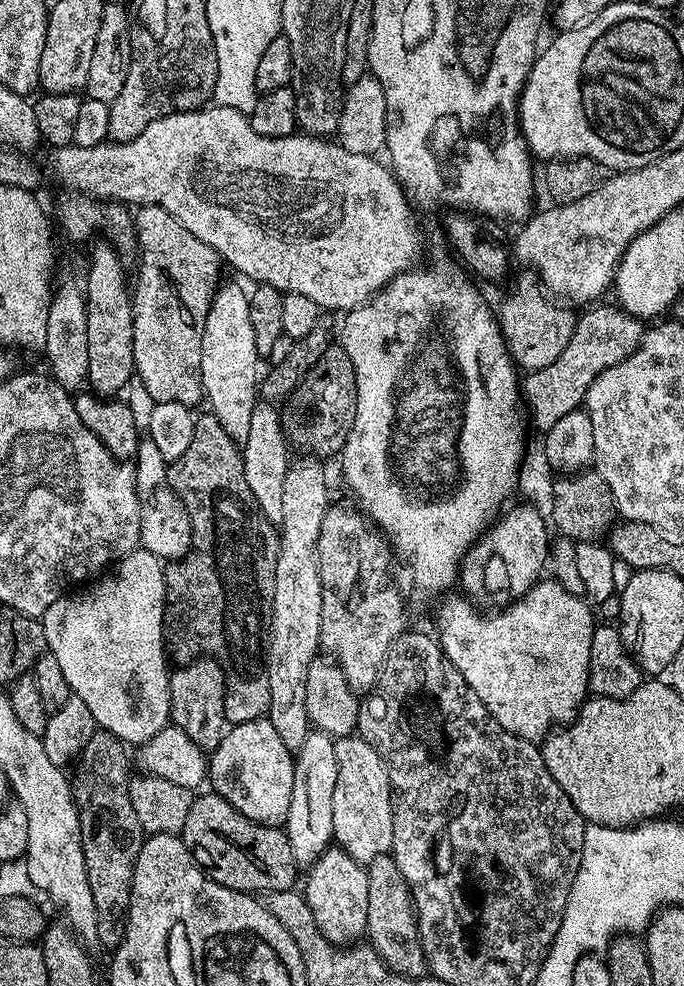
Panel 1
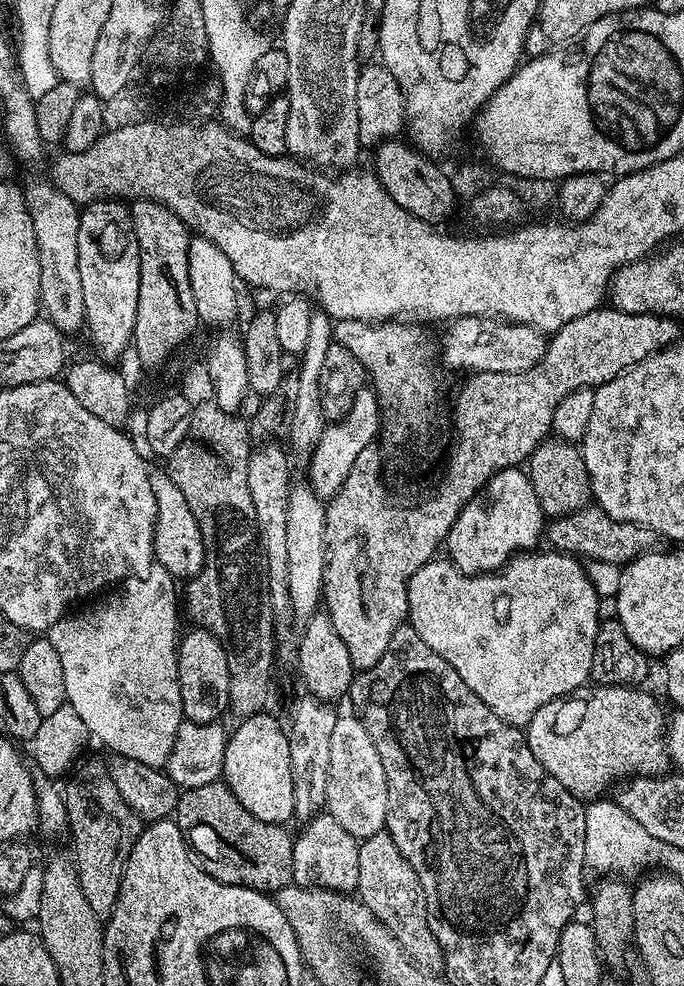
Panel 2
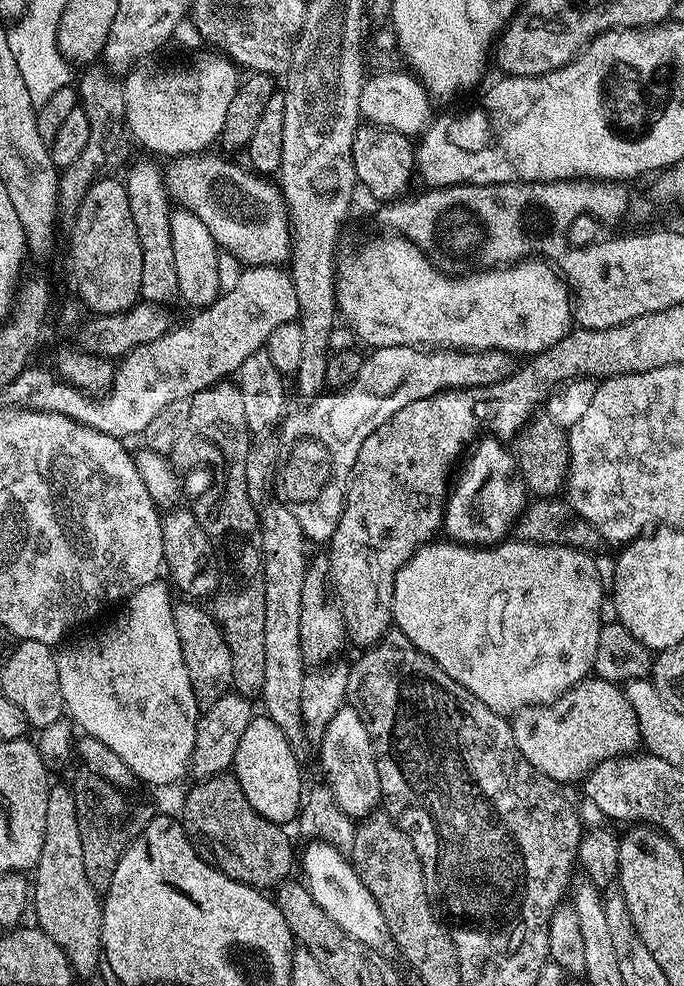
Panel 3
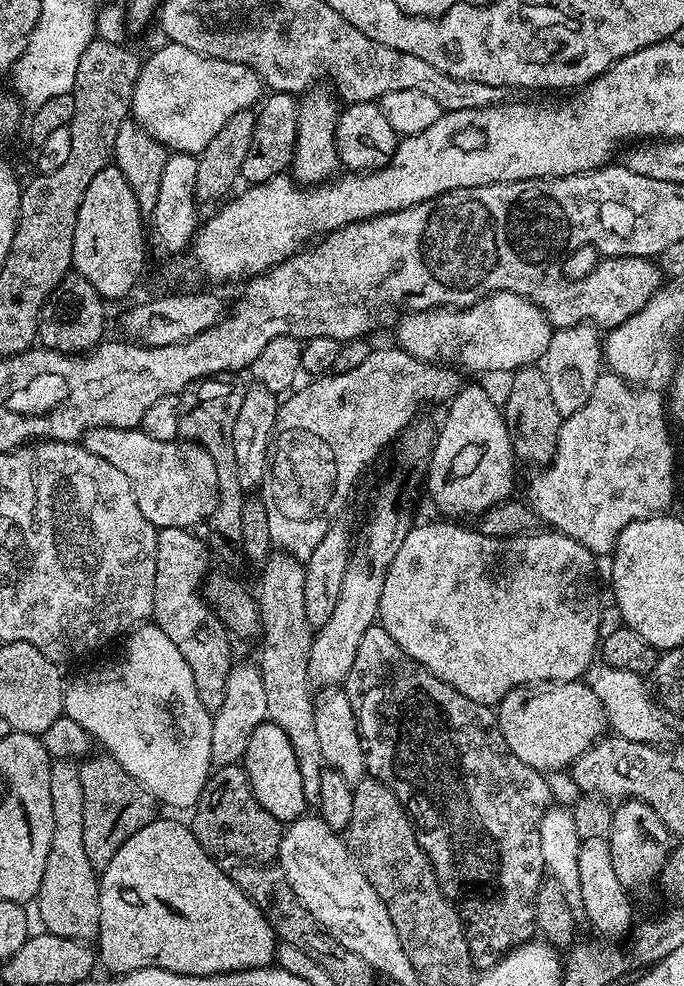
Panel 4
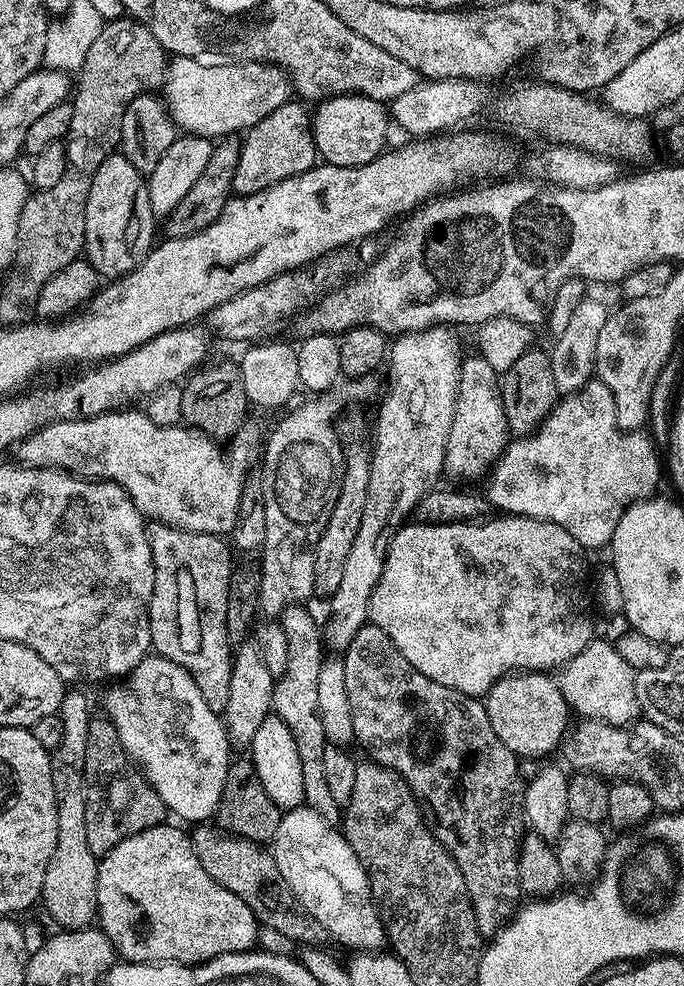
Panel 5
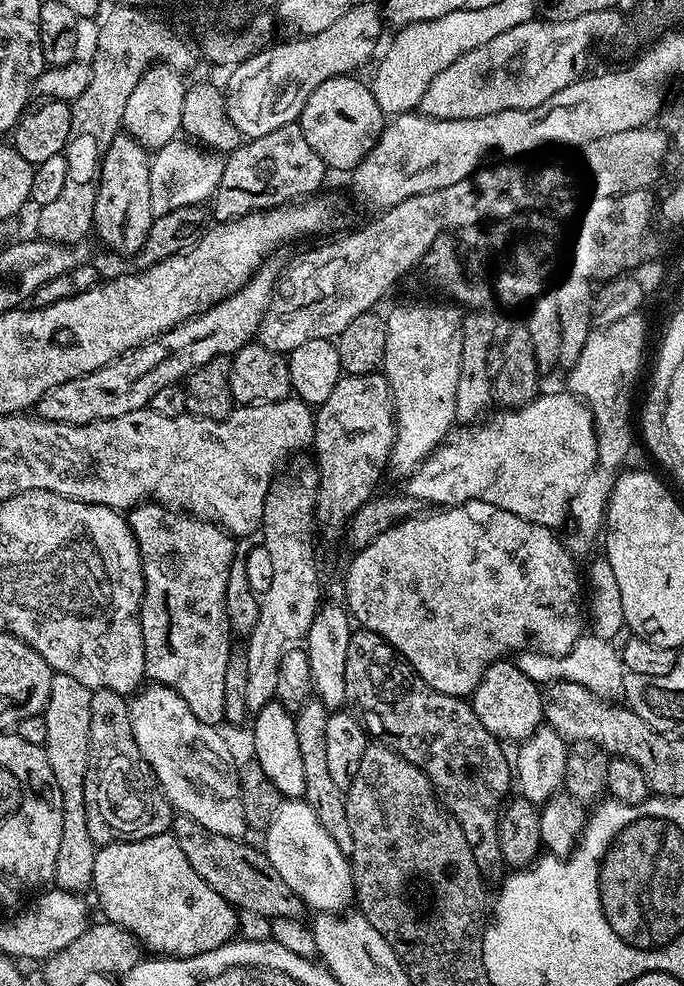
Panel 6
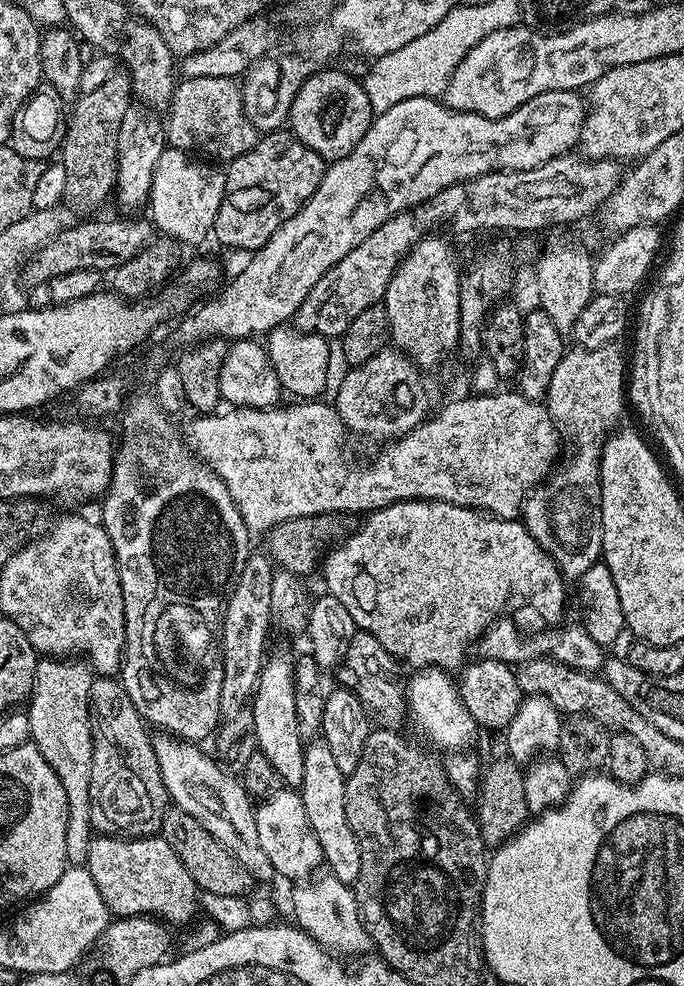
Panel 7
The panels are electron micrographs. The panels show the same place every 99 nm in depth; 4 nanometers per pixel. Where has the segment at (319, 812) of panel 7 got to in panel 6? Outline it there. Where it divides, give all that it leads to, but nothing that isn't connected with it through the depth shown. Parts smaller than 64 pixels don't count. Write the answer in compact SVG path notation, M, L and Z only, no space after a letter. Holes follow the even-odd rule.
M315 698L309 699L307 704L300 705L300 711L295 713L296 729L298 730L298 751L302 754L302 767L304 767L306 773L306 790L304 791L303 799L313 808L318 816L318 821L322 822L322 826L326 828L327 833L338 844L338 849L344 853L351 854L354 850L354 838L350 838L350 822L346 822L344 792L338 786L334 786L334 782L330 778L330 769L326 766L326 722L329 715L329 709L325 708Z

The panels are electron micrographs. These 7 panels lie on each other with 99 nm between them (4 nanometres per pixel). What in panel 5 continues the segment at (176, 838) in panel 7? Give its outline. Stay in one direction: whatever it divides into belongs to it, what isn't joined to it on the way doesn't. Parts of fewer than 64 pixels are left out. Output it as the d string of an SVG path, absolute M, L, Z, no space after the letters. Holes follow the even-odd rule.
M196 826L191 829L192 845L198 862L202 862L202 870L218 882L218 886L226 886L230 894L238 894L246 906L256 915L257 921L270 930L279 930L281 934L296 946L320 946L329 939L328 932L322 924L314 919L298 902L298 898L282 878L273 853L264 844L256 844L242 836L233 836L219 827Z

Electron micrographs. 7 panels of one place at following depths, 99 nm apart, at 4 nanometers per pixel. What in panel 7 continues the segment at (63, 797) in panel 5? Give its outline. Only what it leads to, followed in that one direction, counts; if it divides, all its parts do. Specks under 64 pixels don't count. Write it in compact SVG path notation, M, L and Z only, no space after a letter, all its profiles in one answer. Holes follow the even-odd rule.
M44 658L36 665L32 695L26 704L30 718L31 743L50 762L62 790L66 790L66 854L69 865L84 866L94 839L90 818L90 770L94 758L90 686L94 672L80 658Z

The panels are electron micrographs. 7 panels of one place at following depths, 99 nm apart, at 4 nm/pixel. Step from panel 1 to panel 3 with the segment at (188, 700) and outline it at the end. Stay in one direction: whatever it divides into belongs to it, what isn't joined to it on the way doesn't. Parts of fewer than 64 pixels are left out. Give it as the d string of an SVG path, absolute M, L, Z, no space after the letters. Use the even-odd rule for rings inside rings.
M196 602L177 603L174 607L174 618L178 626L178 638L182 642L182 658L186 662L186 674L190 674L190 686L194 690L194 698L201 706L210 706L218 702L232 688L232 659L230 646L226 646L226 638L220 625L211 611L200 609Z

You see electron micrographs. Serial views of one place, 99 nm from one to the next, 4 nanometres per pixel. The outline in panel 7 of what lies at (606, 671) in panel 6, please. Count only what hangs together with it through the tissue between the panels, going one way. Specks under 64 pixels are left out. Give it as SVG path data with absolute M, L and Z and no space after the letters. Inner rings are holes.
M497 619L490 627L485 628L483 636L480 637L478 649L480 648L479 655L483 659L519 666L528 660L547 658L557 660L560 664L570 666L579 672L596 674L603 669L606 659L605 649L598 642L594 642L594 639L579 623L574 622L569 628L552 626L544 630L548 632L536 632L533 636L524 637L520 636L514 621L504 619Z

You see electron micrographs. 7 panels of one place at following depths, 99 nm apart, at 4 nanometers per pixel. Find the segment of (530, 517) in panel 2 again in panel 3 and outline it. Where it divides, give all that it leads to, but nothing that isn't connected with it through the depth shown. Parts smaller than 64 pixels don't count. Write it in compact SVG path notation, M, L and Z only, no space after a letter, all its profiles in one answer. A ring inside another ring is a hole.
M491 434L471 445L463 461L464 473L455 477L448 498L442 504L442 528L445 533L448 531L449 541L469 546L499 544L513 531L513 524L530 503L530 493L520 479L516 457L504 448L507 448L505 441Z

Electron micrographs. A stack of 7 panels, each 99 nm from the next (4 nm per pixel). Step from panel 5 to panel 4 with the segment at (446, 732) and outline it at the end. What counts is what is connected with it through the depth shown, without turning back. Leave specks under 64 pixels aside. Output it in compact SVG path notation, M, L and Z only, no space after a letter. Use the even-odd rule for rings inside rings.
M379 623L370 626L366 634L362 634L362 642L358 642L358 654L354 654L354 666L350 666L350 674L344 679L344 693L350 698L350 706L356 711L356 722L360 725L360 741L364 751L364 766L367 775L374 780L381 780L388 789L398 798L398 802L408 811L408 817L412 819L412 827L416 829L416 837L422 846L422 850L430 858L434 866L434 874L440 883L440 889L447 894L460 909L460 915L468 931L468 945L472 955L472 963L477 969L487 970L501 960L507 952L511 952L520 944L526 944L533 939L536 927L536 895L541 884L546 879L546 869L542 858L542 842L540 841L540 819L544 816L545 808L553 803L552 792L548 789L545 773L526 766L506 746L506 738L502 738L502 730L496 721L496 713L487 704L479 704L466 694L458 694L454 686L442 682L426 666L419 664Z

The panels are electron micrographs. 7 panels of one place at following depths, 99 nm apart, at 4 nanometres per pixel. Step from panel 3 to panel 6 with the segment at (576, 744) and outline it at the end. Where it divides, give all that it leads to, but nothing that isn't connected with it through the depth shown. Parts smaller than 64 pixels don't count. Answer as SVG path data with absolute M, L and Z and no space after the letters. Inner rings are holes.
M511 659L495 660L482 674L482 682L472 691L470 703L478 722L490 730L490 734L501 742L522 742L534 730L545 723L544 698L541 685L535 684Z

